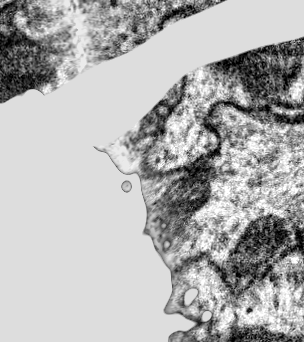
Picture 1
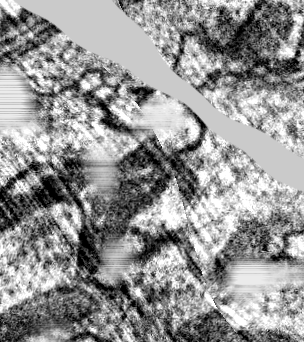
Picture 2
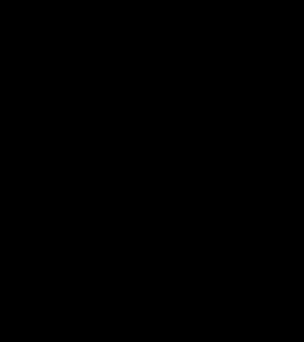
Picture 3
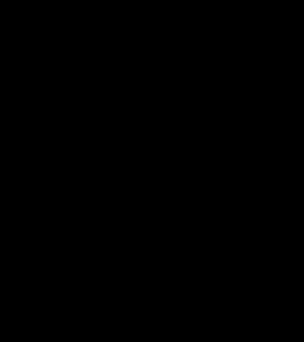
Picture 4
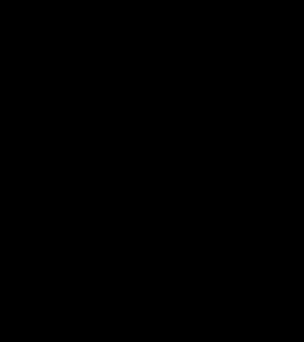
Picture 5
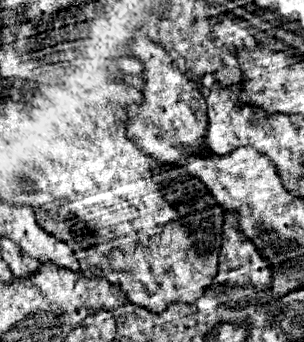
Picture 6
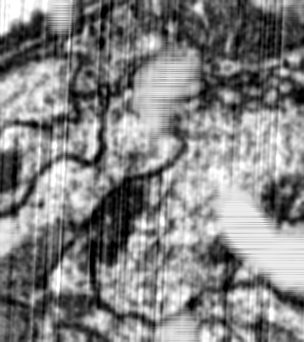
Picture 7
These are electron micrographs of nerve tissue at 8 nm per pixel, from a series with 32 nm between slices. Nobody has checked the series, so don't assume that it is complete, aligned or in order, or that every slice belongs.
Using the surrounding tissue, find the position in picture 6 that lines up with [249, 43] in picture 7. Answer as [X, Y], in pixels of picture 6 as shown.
[47, 53]

